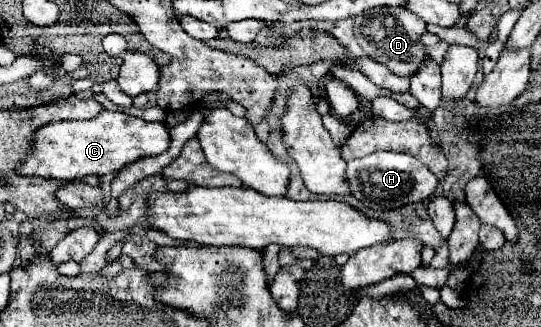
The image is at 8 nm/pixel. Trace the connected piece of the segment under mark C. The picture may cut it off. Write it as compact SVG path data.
M103 110L97 118L91 120L65 120L65 122L53 122L49 126L43 126L35 132L35 146L31 154L17 166L19 174L33 174L33 176L43 176L43 178L59 178L59 180L71 180L71 178L81 178L87 174L113 174L123 170L125 166L149 158L149 156L159 156L169 150L171 136L169 130L163 122L145 122L143 118L135 118L123 112L109 112Z

